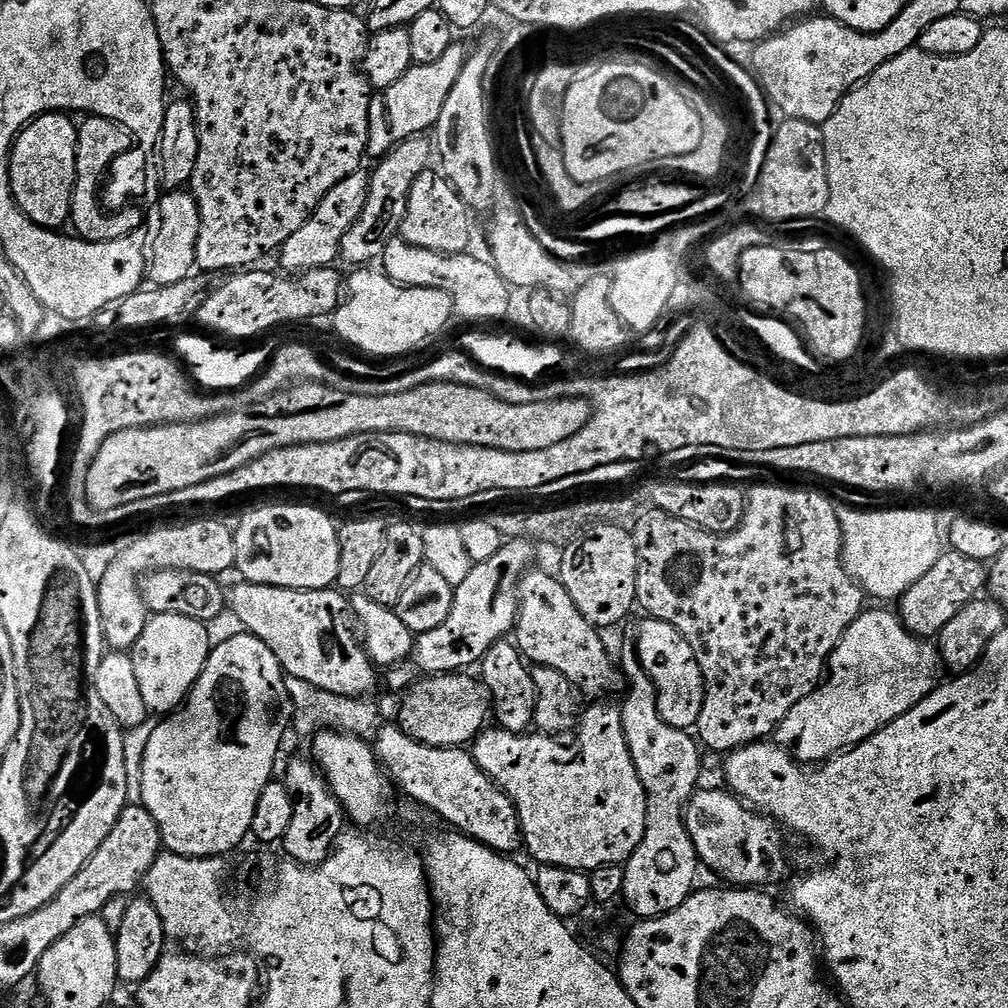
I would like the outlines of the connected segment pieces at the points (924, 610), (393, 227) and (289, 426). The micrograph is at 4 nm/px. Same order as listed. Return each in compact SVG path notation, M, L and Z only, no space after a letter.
M951 550L943 551L938 562L934 562L934 566L930 566L930 570L926 570L926 574L922 574L922 578L918 578L918 582L914 582L914 586L910 586L910 590L906 590L898 598L900 621L915 636L939 637L946 623L985 589L987 569L987 565L981 560L966 558Z
M424 138L403 140L377 163L380 165L377 166L376 173L373 171L370 176L372 188L368 192L366 210L362 210L362 218L358 218L358 222L354 222L354 226L350 226L350 230L346 230L346 238L342 238L340 243L340 260L343 263L356 264L352 266L371 265L368 263L371 260L379 261L384 255L386 246L390 246L390 242L397 239L402 222L406 218L408 199L414 182L418 178L418 174L422 174L429 167L428 159L434 156L433 145L431 143L428 145L426 141L427 139Z
M445 380L437 384L423 384L402 394L387 394L382 397L337 391L336 400L340 404L328 404L313 412L288 412L285 416L247 416L247 411L231 411L225 416L212 416L208 419L194 420L182 424L158 424L151 428L127 428L115 432L98 450L92 468L86 478L86 494L90 506L97 513L115 510L142 498L165 496L190 486L198 486L207 480L230 474L258 458L286 446L299 444L321 444L338 442L358 434L375 432L401 432L414 434L431 440L441 440L451 444L469 444L507 452L529 452L530 450L550 450L566 438L574 438L588 424L594 411L591 403L584 398L567 398L556 401L537 399L534 404L512 404L501 400L482 388L471 388L461 384L447 384Z

